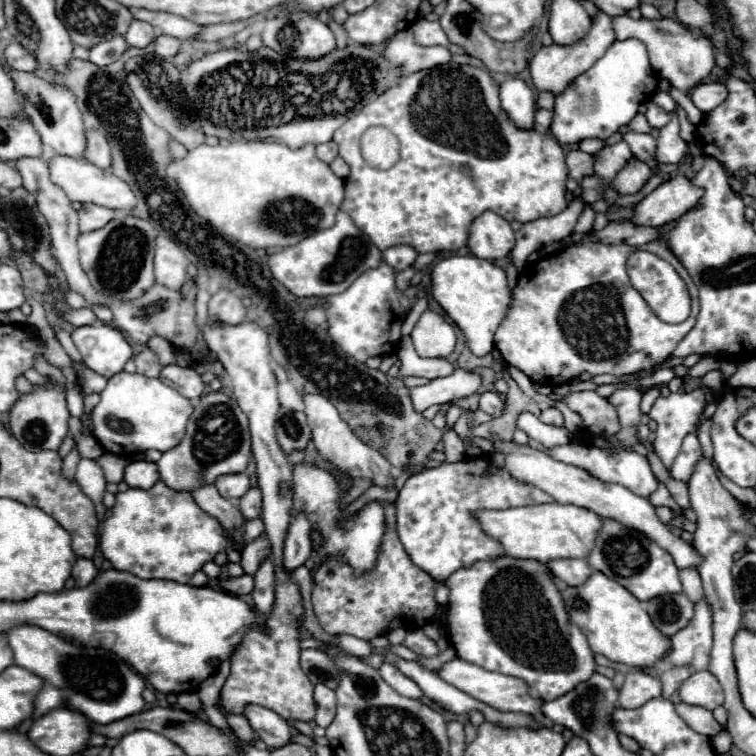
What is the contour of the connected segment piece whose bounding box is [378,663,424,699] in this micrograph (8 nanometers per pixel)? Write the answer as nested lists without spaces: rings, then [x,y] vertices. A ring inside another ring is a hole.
[[[382,663],[378,671],[380,671],[382,679],[384,679],[396,693],[400,693],[400,695],[404,695],[404,697],[410,697],[410,699],[422,699],[422,697],[424,697],[424,693],[420,691],[420,687],[418,687],[412,679],[408,679],[406,675],[402,675],[398,669],[394,669],[394,665]]]

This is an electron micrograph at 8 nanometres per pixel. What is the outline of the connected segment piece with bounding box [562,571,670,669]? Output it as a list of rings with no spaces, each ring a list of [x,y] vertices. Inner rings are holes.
[[[594,571],[586,585],[568,587],[566,591],[562,591],[562,597],[566,601],[566,609],[572,621],[588,637],[590,649],[594,653],[600,653],[610,661],[638,669],[652,667],[668,655],[670,637],[666,637],[654,627],[646,609],[640,607],[640,601],[628,589],[608,579],[604,573]]]

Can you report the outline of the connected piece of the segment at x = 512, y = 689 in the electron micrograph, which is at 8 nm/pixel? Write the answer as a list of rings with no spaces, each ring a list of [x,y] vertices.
[[[454,657],[454,659],[448,661],[448,663],[444,663],[442,669],[438,669],[436,673],[438,673],[438,677],[442,677],[446,683],[454,685],[456,689],[468,693],[470,697],[474,697],[474,699],[478,699],[478,701],[482,701],[482,703],[486,703],[486,705],[498,709],[498,711],[518,711],[518,713],[528,713],[528,715],[532,715],[532,717],[538,717],[538,721],[544,719],[544,715],[542,715],[540,709],[538,709],[538,705],[542,705],[542,701],[530,697],[528,691],[526,691],[524,681],[520,681],[520,679],[516,679],[516,677],[508,677],[508,675],[502,675],[502,673],[486,671],[486,669],[482,669],[482,667],[478,667],[478,665],[472,665],[472,663],[468,663],[468,661],[462,661],[462,659],[458,659],[458,657]]]

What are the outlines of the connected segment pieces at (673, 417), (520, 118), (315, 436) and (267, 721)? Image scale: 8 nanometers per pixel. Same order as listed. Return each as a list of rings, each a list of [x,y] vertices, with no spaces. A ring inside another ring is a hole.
[[[702,387],[692,393],[670,393],[666,397],[660,395],[652,405],[648,415],[658,425],[654,451],[666,467],[670,467],[678,455],[682,439],[694,431],[704,407],[706,391]]]
[[[510,77],[508,81],[504,81],[500,85],[500,101],[502,109],[516,125],[522,125],[522,129],[530,129],[534,125],[534,93],[522,79]]]
[[[302,393],[302,403],[304,403],[304,413],[308,417],[308,425],[312,431],[312,441],[318,449],[318,453],[334,463],[340,471],[344,471],[350,479],[372,479],[376,485],[382,487],[392,487],[394,485],[394,467],[372,447],[362,443],[354,431],[348,427],[348,423],[340,417],[338,409],[328,397],[322,397],[320,393]]]
[[[248,705],[244,717],[250,721],[252,729],[256,731],[256,737],[262,739],[270,749],[284,747],[292,741],[294,725],[282,719],[278,713],[258,705]]]

